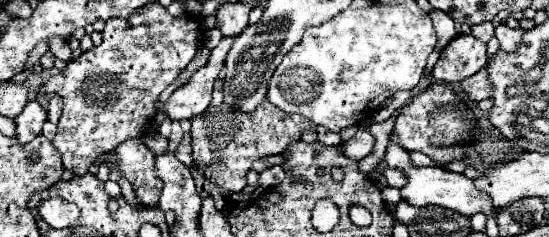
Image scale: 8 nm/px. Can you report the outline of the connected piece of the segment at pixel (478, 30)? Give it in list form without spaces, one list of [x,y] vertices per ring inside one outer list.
[[[482,22],[478,26],[472,26],[472,34],[480,42],[490,42],[490,38],[494,38],[494,26],[492,26],[492,22]]]

